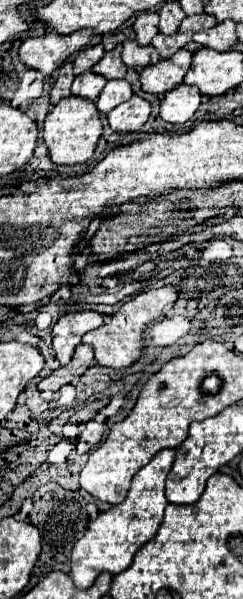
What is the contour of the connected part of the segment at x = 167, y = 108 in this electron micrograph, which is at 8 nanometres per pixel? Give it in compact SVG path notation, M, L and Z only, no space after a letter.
M180 85L168 91L160 103L160 117L168 123L186 123L200 107L200 91L194 85Z

